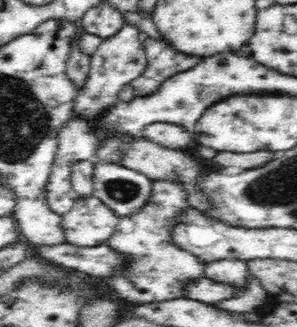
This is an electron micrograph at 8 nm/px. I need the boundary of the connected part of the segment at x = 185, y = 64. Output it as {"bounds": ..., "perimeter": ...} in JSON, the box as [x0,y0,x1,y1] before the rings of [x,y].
{"bounds":[130,36,201,97],"perimeter":[[[144,36],[142,43],[148,63],[141,76],[130,82],[136,97],[149,96],[157,92],[157,88],[169,77],[175,76],[177,72],[185,72],[193,68],[201,60],[189,54],[177,52],[163,40]]]}

